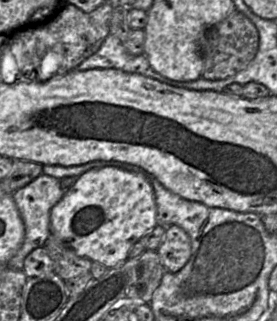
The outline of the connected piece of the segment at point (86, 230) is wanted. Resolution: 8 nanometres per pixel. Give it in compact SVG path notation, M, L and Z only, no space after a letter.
M112 166L92 169L78 176L50 212L51 235L68 244L77 255L100 262L107 268L127 260L132 246L157 224L157 207L150 182L142 174Z

